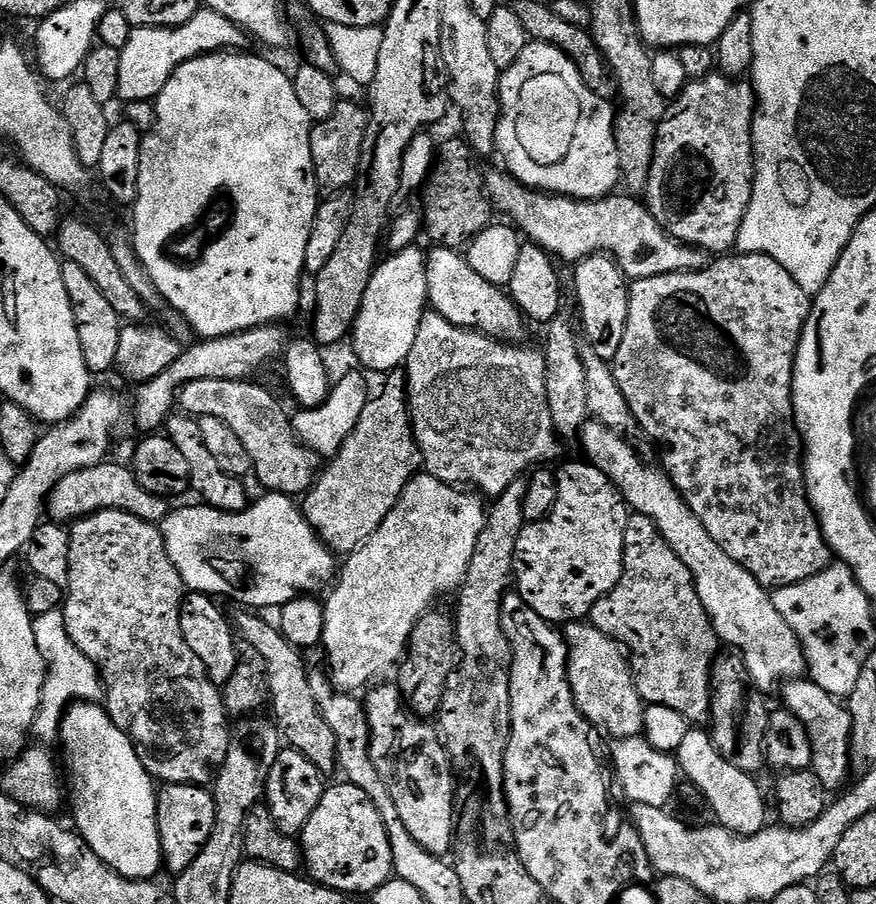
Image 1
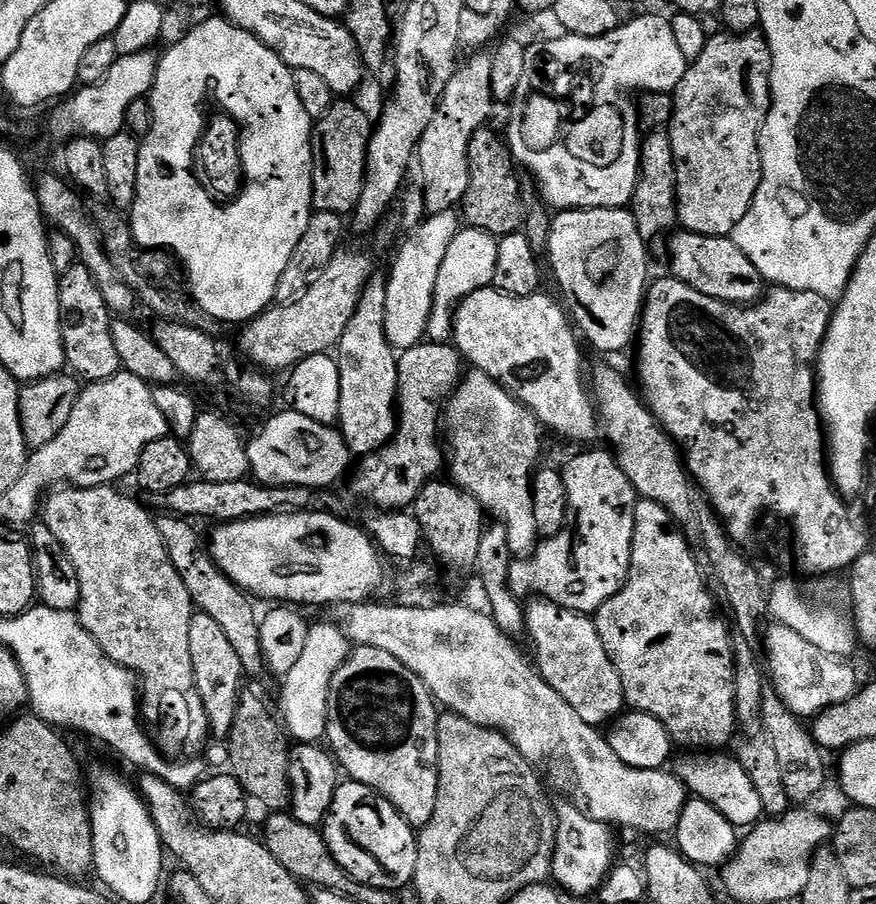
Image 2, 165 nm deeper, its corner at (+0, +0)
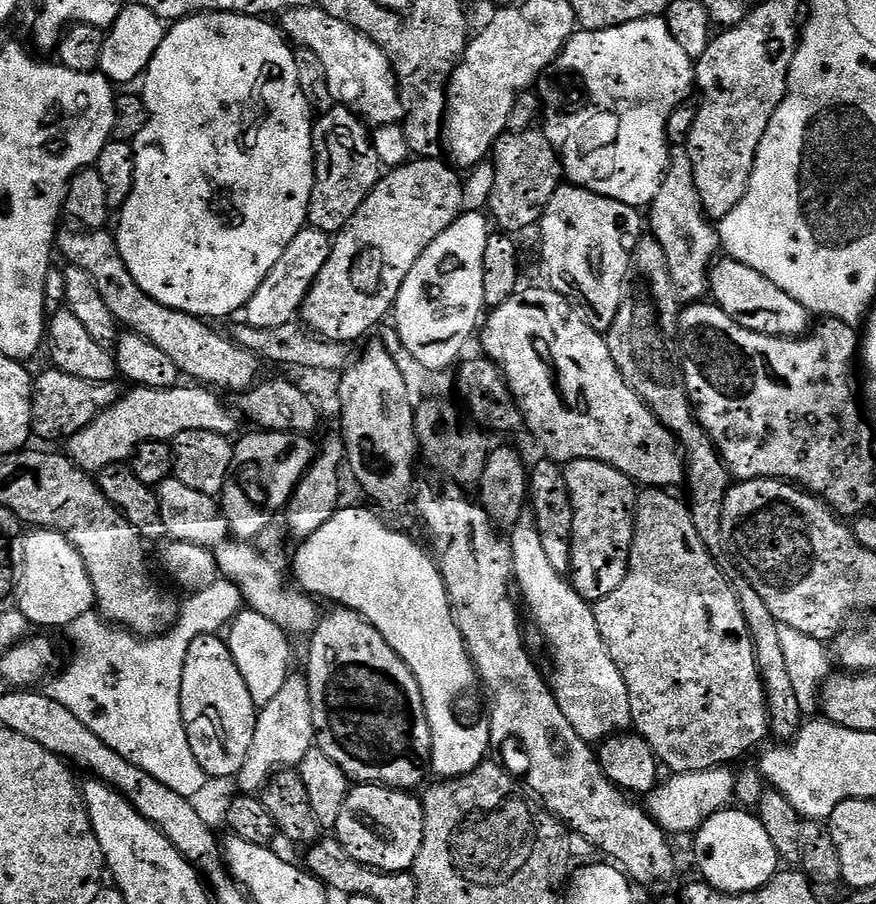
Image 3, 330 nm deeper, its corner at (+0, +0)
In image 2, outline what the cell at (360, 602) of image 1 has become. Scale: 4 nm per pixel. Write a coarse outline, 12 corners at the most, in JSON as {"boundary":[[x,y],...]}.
{"boundary":[[313,623],[282,678],[278,712],[302,744],[325,739],[330,682],[350,641]]}

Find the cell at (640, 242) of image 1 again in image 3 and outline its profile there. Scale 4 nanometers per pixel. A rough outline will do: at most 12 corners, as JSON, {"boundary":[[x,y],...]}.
{"boundary":[[713,263],[710,296],[754,334],[797,337],[813,313],[758,270]]}

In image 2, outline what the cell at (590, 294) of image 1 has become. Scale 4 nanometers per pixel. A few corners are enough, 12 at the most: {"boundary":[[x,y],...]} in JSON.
{"boundary":[[627,207],[552,216],[552,266],[579,335],[637,339],[648,248]]}

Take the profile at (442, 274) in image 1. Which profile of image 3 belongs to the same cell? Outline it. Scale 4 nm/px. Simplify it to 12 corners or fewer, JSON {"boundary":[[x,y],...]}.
{"boundary":[[551,287],[482,324],[527,431],[557,462],[686,480],[674,434],[607,339]]}

